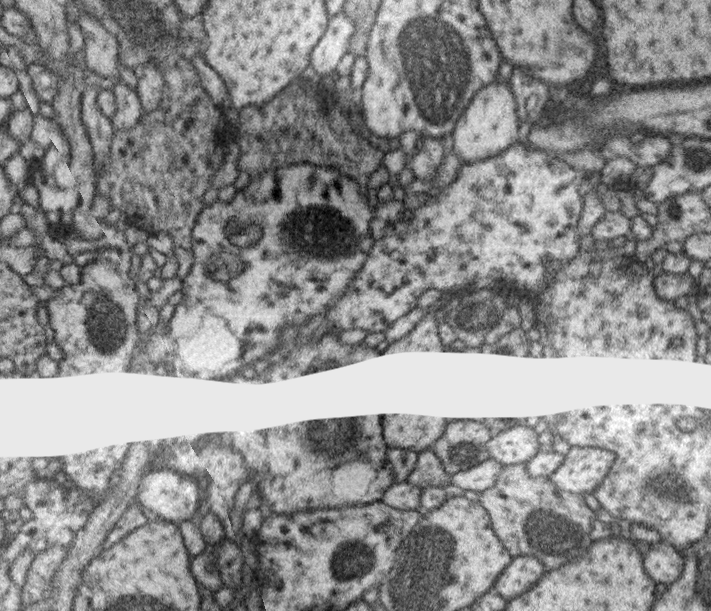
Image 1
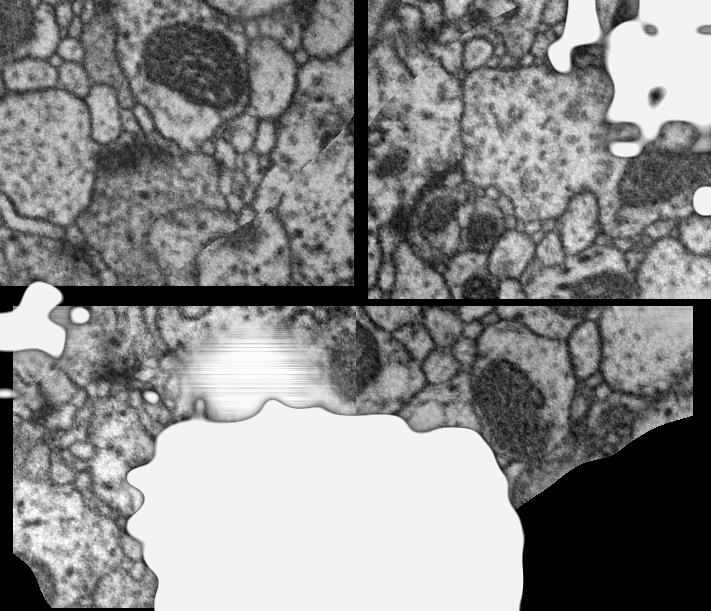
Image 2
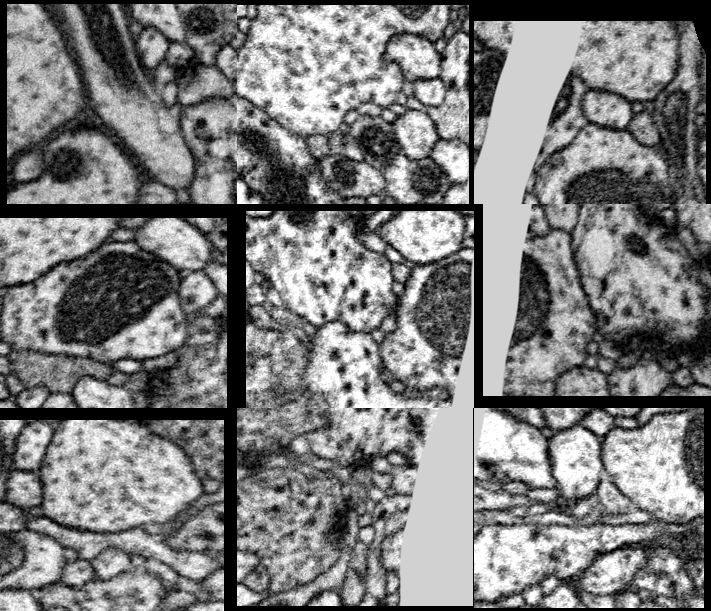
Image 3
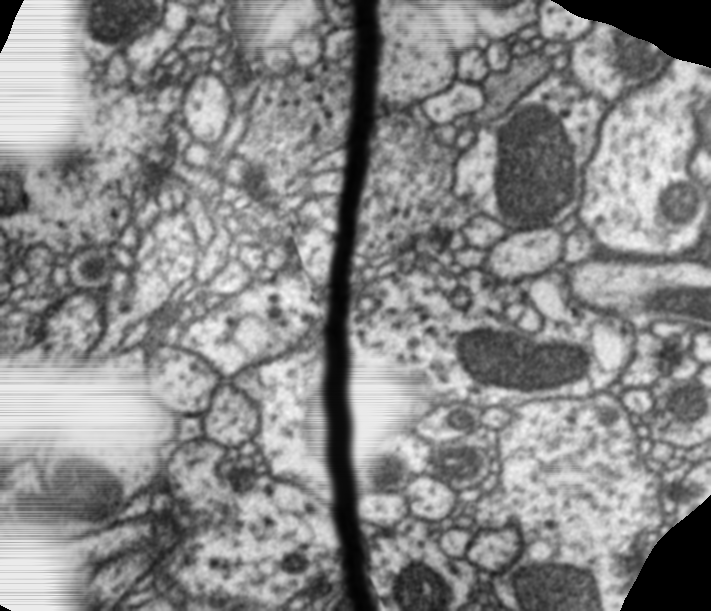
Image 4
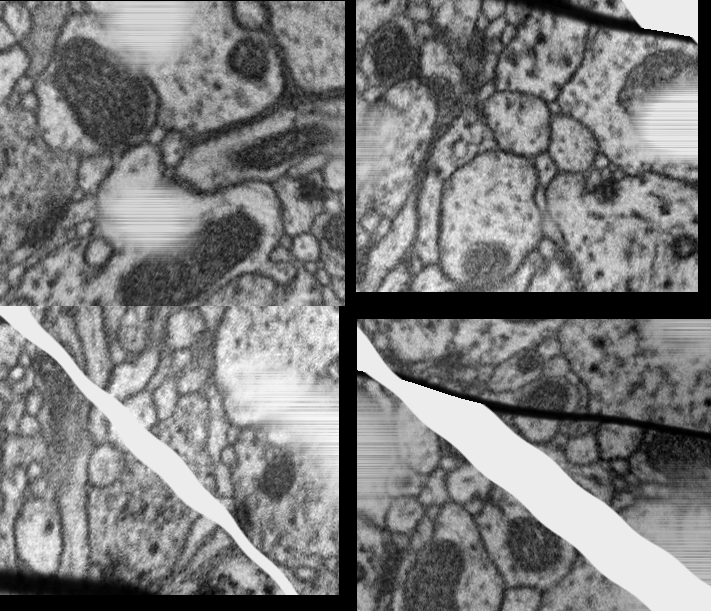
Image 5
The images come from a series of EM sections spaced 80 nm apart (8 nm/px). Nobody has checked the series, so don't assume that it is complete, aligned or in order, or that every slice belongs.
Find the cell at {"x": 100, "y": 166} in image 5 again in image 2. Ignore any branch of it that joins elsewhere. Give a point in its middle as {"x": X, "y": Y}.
{"x": 243, "y": 128}

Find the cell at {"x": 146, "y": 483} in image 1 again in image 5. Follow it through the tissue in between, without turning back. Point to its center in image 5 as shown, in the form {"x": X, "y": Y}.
{"x": 521, "y": 124}

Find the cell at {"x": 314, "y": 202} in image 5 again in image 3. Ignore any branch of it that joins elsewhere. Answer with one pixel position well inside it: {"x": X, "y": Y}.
{"x": 196, "y": 81}

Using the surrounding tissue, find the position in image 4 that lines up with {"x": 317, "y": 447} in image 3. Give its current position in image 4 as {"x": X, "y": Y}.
{"x": 322, "y": 193}

